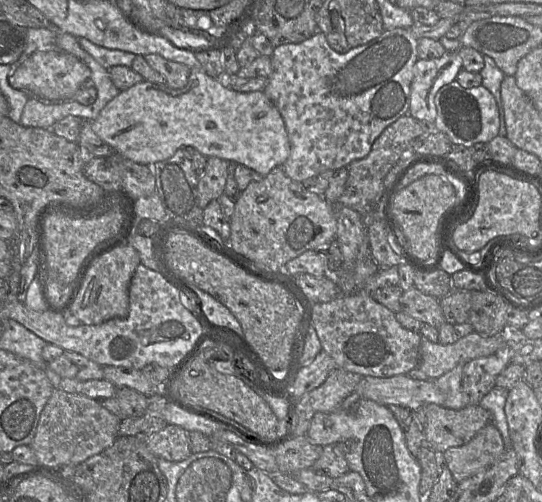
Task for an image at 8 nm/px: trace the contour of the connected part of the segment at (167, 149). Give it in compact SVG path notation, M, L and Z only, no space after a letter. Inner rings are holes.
M203 69L191 70L188 83L182 89L144 80L121 91L92 121L92 129L122 157L149 166L172 157L180 148L191 146L207 158L236 162L266 176L273 168L282 167L290 154L283 118L263 91L237 92L224 79L214 79Z

